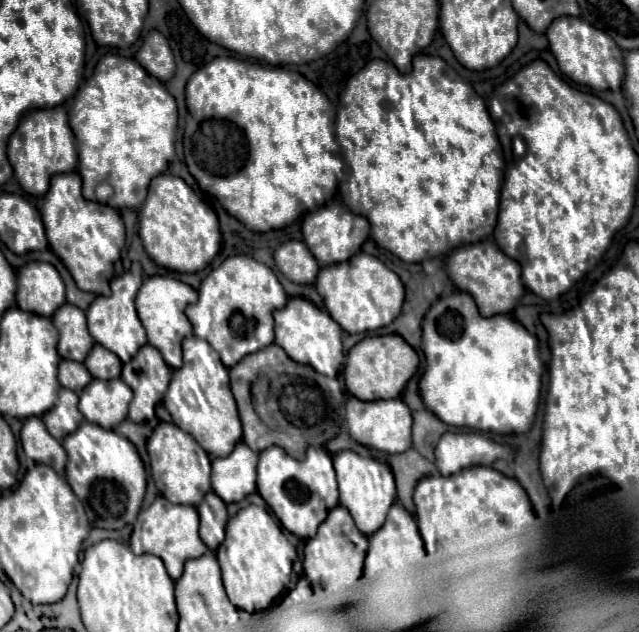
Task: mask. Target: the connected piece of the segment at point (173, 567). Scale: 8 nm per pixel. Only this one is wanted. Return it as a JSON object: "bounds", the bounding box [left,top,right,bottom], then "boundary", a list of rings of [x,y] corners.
{"bounds":[139,497,209,581],"boundary":[[[157,497],[149,509],[139,513],[139,519],[141,519],[141,541],[145,553],[161,557],[173,581],[181,577],[187,559],[201,557],[209,551],[199,537],[199,515],[197,509],[191,505],[175,505],[169,503],[165,497]]]}

